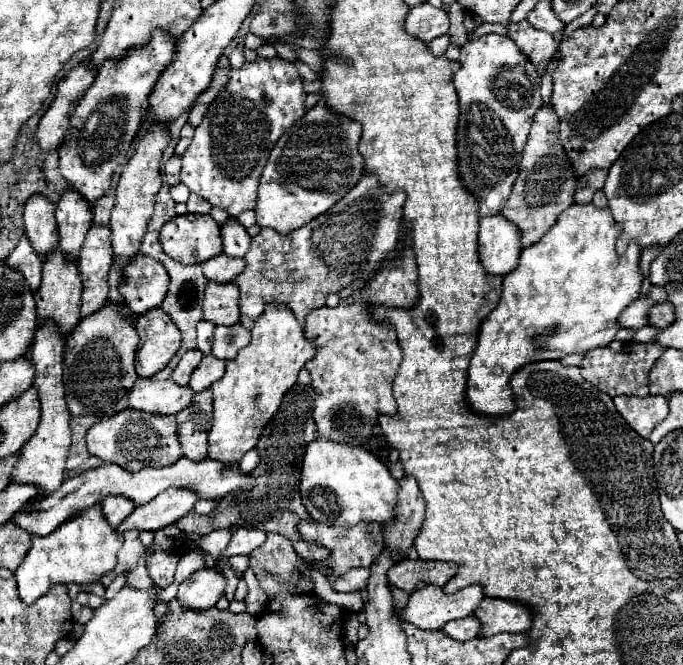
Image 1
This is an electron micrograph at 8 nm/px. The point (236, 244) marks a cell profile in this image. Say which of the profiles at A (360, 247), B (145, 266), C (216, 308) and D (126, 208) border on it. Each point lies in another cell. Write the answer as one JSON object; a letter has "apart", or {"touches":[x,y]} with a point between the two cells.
{"A":{"touches":[248,248]},"B":"apart","C":"apart","D":"apart"}

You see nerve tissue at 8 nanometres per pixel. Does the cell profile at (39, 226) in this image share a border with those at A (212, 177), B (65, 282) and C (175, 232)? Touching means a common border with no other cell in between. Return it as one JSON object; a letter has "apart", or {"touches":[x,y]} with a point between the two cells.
{"A":"apart","B":{"touches":[50,250]},"C":"apart"}

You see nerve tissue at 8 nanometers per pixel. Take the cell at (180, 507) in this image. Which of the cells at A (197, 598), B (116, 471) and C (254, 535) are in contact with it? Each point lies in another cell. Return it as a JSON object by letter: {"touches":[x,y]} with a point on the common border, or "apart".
{"A":"apart","B":{"touches":[169,489]},"C":"apart"}

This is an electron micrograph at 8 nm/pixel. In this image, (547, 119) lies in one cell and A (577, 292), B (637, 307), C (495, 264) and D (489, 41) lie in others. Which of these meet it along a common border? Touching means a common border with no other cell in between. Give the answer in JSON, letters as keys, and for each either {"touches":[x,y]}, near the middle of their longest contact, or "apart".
{"A":{"touches":[550,228]},"B":"apart","C":{"touches":[514,227]},"D":{"touches":[521,159]}}

